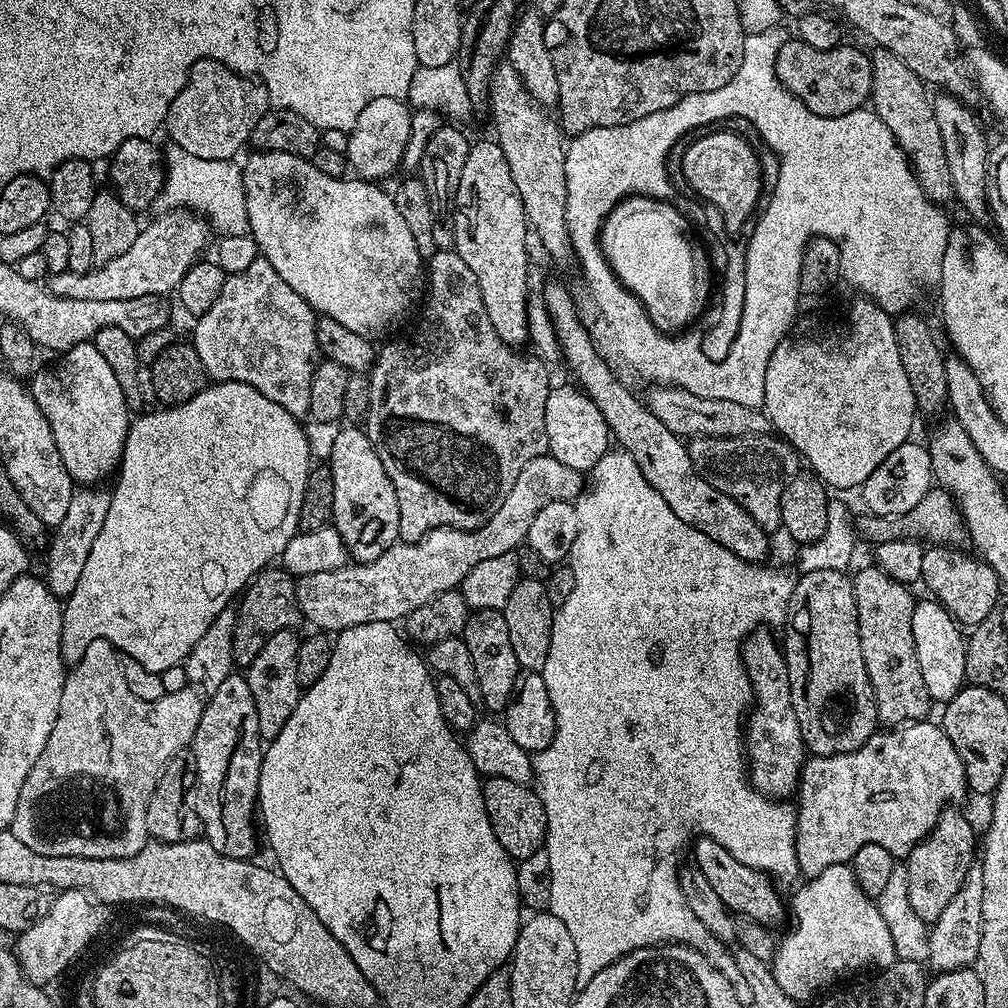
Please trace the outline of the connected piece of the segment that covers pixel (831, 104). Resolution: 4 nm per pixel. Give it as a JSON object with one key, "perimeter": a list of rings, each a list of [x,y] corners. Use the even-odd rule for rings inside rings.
{"perimeter":[[[799,38],[785,39],[783,46],[778,50],[776,73],[778,82],[782,82],[785,90],[794,94],[794,98],[798,98],[802,106],[806,106],[819,116],[850,114],[854,110],[865,107],[872,95],[871,55],[867,51],[864,53],[860,48],[851,48],[848,42],[841,42],[834,50],[814,50],[814,46],[806,46],[806,42],[802,42]]]}

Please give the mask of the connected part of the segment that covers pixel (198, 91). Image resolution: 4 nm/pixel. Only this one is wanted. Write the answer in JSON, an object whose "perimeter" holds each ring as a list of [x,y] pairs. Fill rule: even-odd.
{"perimeter":[[[199,60],[190,70],[186,86],[182,86],[174,102],[170,102],[166,133],[171,143],[186,150],[186,154],[194,154],[194,158],[231,160],[239,157],[240,147],[251,141],[258,118],[270,111],[266,86],[259,79],[248,78],[217,60]]]}

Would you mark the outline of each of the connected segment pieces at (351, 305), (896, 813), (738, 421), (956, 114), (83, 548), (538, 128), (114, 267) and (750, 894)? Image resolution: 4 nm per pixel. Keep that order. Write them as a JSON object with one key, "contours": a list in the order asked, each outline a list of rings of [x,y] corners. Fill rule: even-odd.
{"contours":[[[[256,150],[251,153],[253,156],[248,161],[243,161],[244,170],[244,189],[246,190],[246,212],[250,218],[249,231],[251,236],[256,239],[256,244],[260,248],[260,256],[278,270],[278,274],[285,280],[286,286],[293,290],[298,290],[302,298],[320,316],[334,318],[334,322],[342,322],[346,330],[354,330],[354,334],[362,334],[369,338],[376,336],[387,337],[392,327],[411,310],[416,304],[416,299],[421,296],[426,288],[426,264],[418,254],[418,246],[414,246],[414,238],[410,235],[410,230],[406,222],[402,219],[402,214],[398,214],[398,206],[391,195],[383,192],[381,185],[376,182],[369,182],[359,178],[330,178],[330,174],[322,174],[318,166],[312,164],[307,156],[295,156],[289,152],[265,152]]],[[[913,722],[907,726],[896,726],[891,730],[877,730],[873,736],[859,748],[857,752],[847,752],[846,754],[838,754],[837,756],[812,756],[805,759],[804,768],[800,771],[800,786],[798,795],[794,800],[794,811],[796,814],[796,857],[798,858],[798,866],[800,867],[800,876],[811,878],[822,874],[822,870],[827,868],[835,869],[836,864],[847,865],[852,859],[852,855],[858,850],[862,850],[862,846],[867,844],[877,844],[883,846],[885,850],[890,850],[890,854],[897,858],[907,858],[914,850],[914,846],[918,846],[932,833],[932,828],[940,821],[940,813],[945,807],[953,802],[960,802],[963,796],[968,792],[968,779],[964,773],[964,763],[958,754],[958,750],[954,750],[954,742],[950,742],[950,738],[945,734],[943,727],[939,723],[928,724],[929,722]]],[[[656,386],[652,393],[646,397],[646,403],[674,435],[681,438],[695,438],[698,436],[725,436],[726,438],[738,438],[739,436],[758,436],[769,431],[770,425],[767,416],[760,408],[741,406],[738,402],[722,402],[702,398],[698,394],[690,394],[690,390],[675,386]]],[[[943,94],[932,101],[934,118],[944,143],[944,157],[950,166],[952,191],[955,199],[969,212],[971,219],[984,222],[990,216],[990,156],[988,160],[988,136],[980,120],[967,108],[959,96]]],[[[84,486],[73,491],[70,506],[66,510],[66,518],[58,522],[58,526],[51,533],[48,552],[48,576],[46,583],[57,598],[71,596],[78,586],[78,578],[82,578],[82,570],[86,570],[86,558],[90,558],[90,550],[94,541],[102,530],[102,522],[106,522],[106,510],[110,510],[112,501],[111,491],[100,486]]],[[[507,62],[500,63],[491,69],[488,90],[492,128],[496,131],[494,139],[502,146],[514,186],[518,186],[518,194],[522,194],[529,229],[554,259],[564,260],[574,252],[566,218],[566,140],[559,123],[548,117],[551,115],[544,105],[530,98],[530,90],[526,90],[518,70]]],[[[168,210],[157,218],[153,224],[145,223],[140,229],[138,238],[126,254],[118,254],[110,262],[91,268],[86,274],[73,272],[53,272],[47,277],[46,287],[58,298],[79,298],[81,302],[118,302],[122,298],[142,298],[143,296],[167,297],[167,292],[175,293],[179,289],[182,278],[190,266],[201,259],[204,243],[210,237],[210,228],[197,213],[187,210]]],[[[701,836],[691,845],[690,856],[694,859],[694,867],[702,874],[706,874],[706,882],[722,898],[722,902],[733,913],[748,916],[754,922],[775,926],[783,916],[786,916],[786,900],[780,897],[780,892],[775,888],[773,877],[766,872],[759,872],[734,858],[726,846],[718,846],[714,838]]]]}

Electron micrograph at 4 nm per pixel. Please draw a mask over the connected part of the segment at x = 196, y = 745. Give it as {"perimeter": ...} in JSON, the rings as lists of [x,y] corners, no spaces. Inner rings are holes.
{"perimeter":[[[233,674],[207,697],[198,730],[192,735],[190,751],[196,759],[194,807],[203,839],[230,858],[252,860],[258,836],[260,767],[264,748],[258,730],[258,710],[250,694],[248,677]]]}

